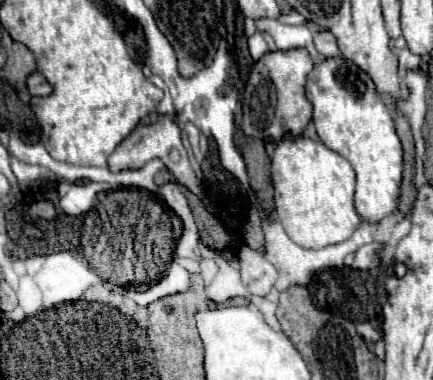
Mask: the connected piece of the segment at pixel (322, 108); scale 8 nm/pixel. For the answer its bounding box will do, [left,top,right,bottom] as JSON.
[307,57,403,223]

